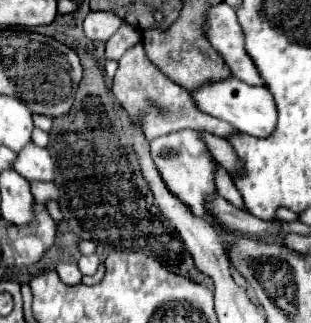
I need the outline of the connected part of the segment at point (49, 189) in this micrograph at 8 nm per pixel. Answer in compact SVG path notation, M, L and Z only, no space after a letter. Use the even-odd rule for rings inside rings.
M32 181L30 185L32 185L32 193L34 193L34 197L36 197L36 203L40 203L40 205L46 207L48 201L56 201L56 203L60 201L60 193L58 193L58 189L56 189L54 183Z

